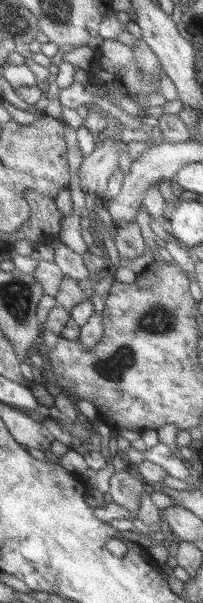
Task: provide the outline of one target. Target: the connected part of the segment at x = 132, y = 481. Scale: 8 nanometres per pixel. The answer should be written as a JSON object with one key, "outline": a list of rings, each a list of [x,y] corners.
{"outline":[[[125,469],[120,473],[114,473],[110,479],[109,492],[112,494],[114,502],[126,507],[135,517],[139,517],[141,496],[145,496],[145,492],[151,492],[151,490],[151,485],[133,477]]]}

